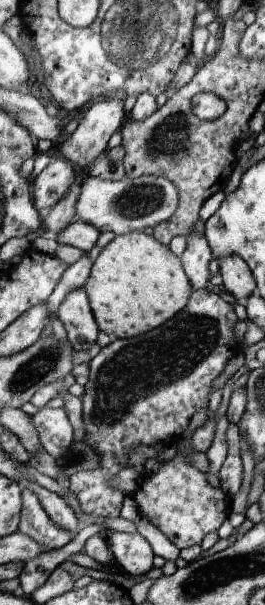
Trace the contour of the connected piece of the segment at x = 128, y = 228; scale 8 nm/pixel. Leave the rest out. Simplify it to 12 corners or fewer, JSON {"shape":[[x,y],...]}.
{"shape":[[86,175],[76,214],[125,235],[166,222],[179,194],[164,177]]}

